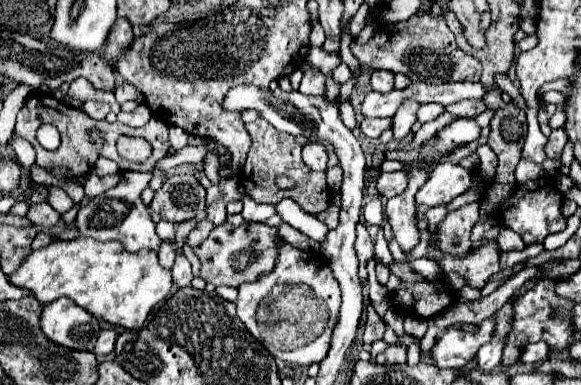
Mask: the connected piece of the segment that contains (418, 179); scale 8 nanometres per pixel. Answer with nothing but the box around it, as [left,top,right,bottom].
[386,163,426,251]

